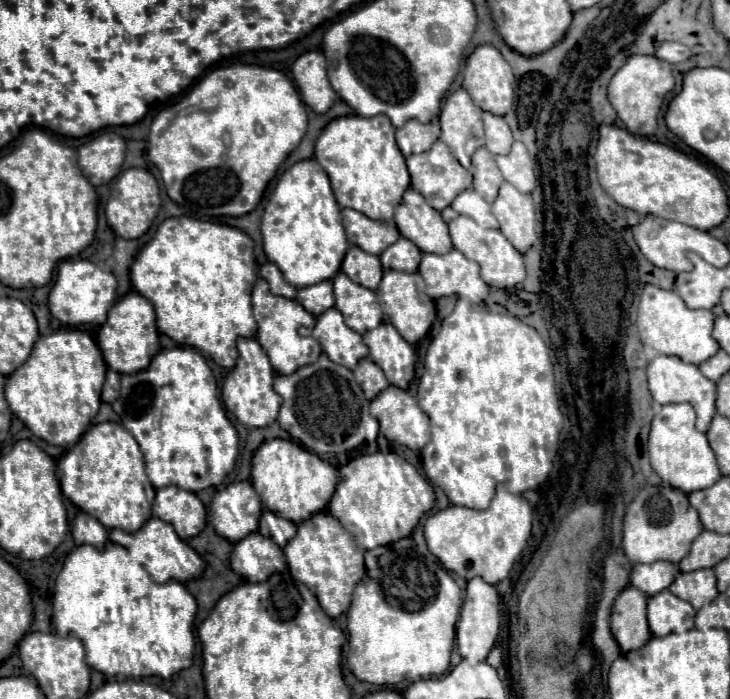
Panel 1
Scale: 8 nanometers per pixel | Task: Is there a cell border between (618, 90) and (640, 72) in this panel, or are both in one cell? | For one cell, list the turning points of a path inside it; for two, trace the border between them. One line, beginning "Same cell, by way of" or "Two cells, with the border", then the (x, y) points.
Same cell, by way of (625, 75)

